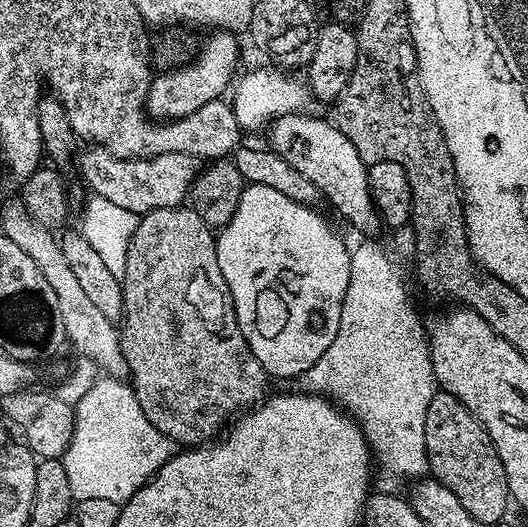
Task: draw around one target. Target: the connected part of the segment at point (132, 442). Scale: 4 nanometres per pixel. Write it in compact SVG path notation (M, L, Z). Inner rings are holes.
M108 375L98 376L97 382L87 391L87 395L83 395L83 399L79 399L75 406L75 424L73 426L73 438L67 447L64 457L61 458L63 467L67 467L67 479L71 483L71 495L74 502L83 499L111 499L118 503L124 503L131 499L131 495L135 495L135 491L139 491L139 487L143 487L149 481L153 480L153 476L159 471L159 467L163 467L163 463L167 463L175 452L175 442L167 435L153 427L146 415L143 415L143 407L139 407L139 399L133 394L133 386L128 380L118 379Z

